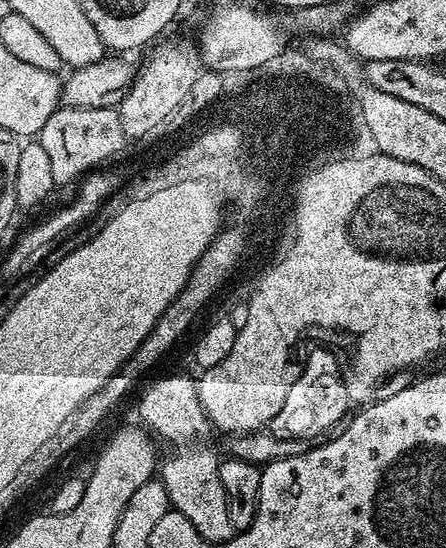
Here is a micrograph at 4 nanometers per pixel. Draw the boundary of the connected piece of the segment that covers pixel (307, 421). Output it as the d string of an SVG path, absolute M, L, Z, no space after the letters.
M317 346L311 351L301 372L294 377L285 396L281 411L270 422L268 431L277 439L313 442L331 429L345 414L350 398L343 382L342 365L338 355L328 347Z

